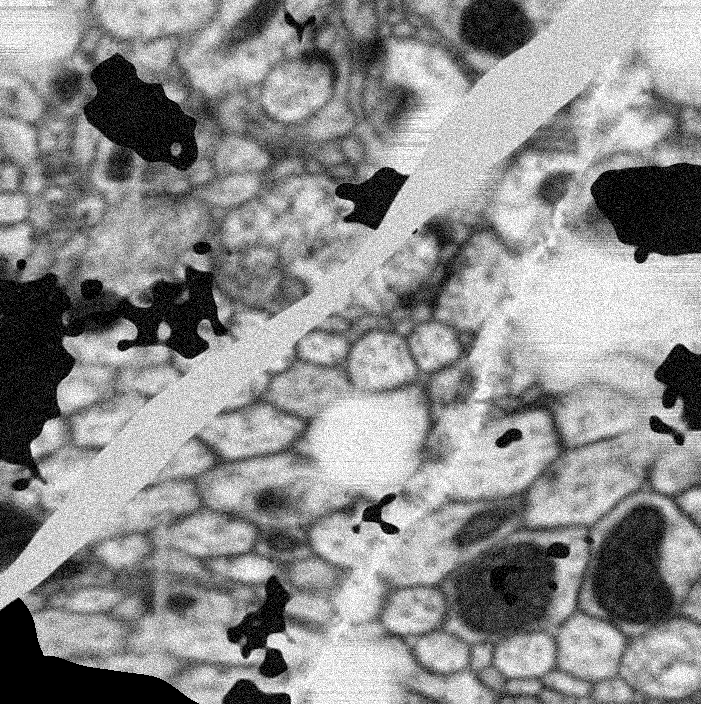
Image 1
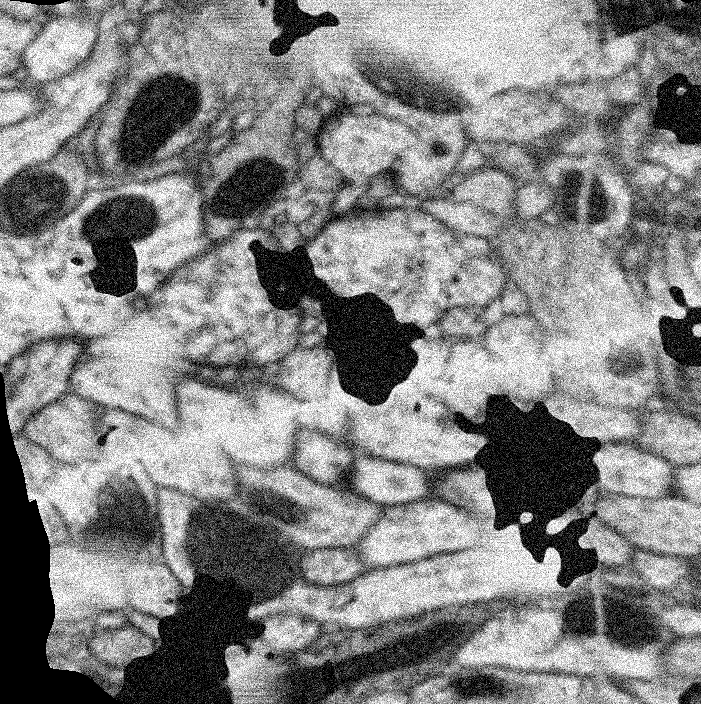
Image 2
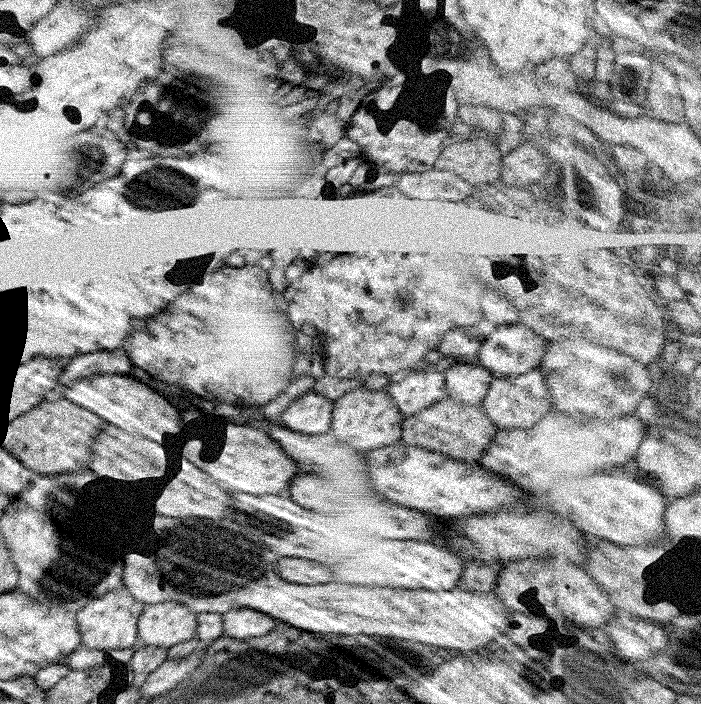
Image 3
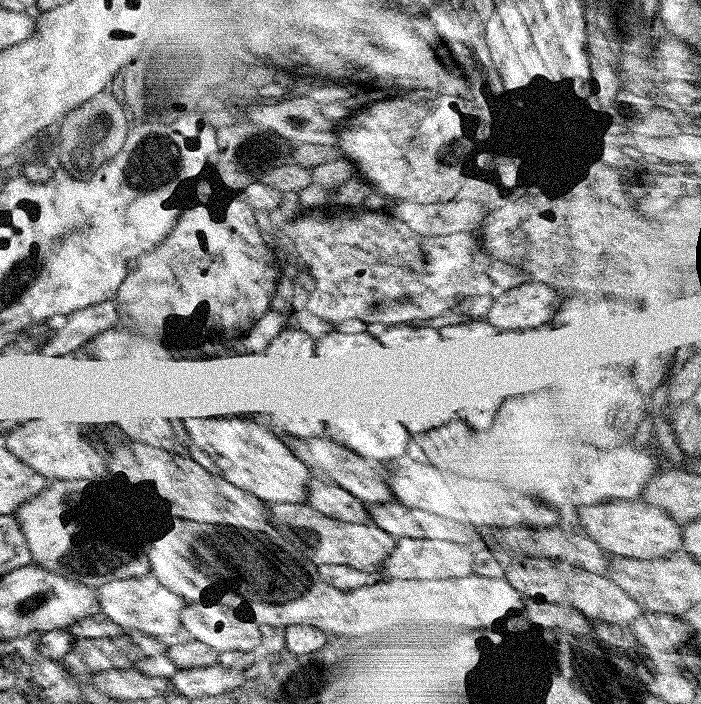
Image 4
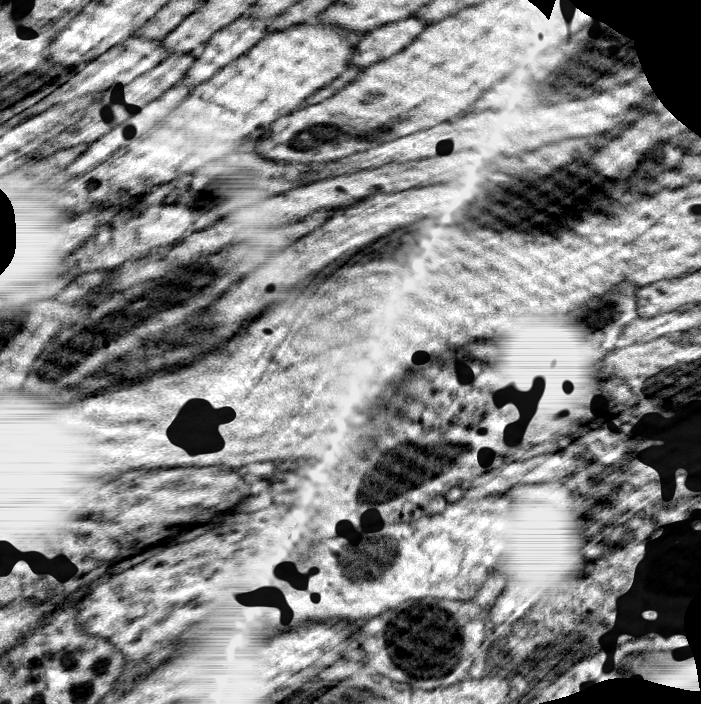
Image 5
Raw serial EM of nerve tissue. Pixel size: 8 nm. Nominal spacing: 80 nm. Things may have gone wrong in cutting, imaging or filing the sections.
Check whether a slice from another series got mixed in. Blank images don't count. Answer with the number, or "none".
5

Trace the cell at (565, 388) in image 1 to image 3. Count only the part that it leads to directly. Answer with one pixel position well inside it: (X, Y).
(114, 362)

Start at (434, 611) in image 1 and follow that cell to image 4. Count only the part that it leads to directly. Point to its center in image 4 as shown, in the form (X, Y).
(339, 576)

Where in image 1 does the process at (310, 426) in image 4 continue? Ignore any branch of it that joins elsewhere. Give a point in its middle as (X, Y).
(433, 344)

